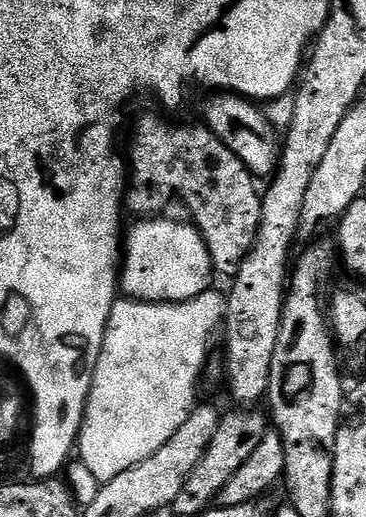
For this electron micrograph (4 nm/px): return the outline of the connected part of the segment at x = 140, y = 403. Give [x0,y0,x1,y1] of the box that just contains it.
[77,291,227,483]

